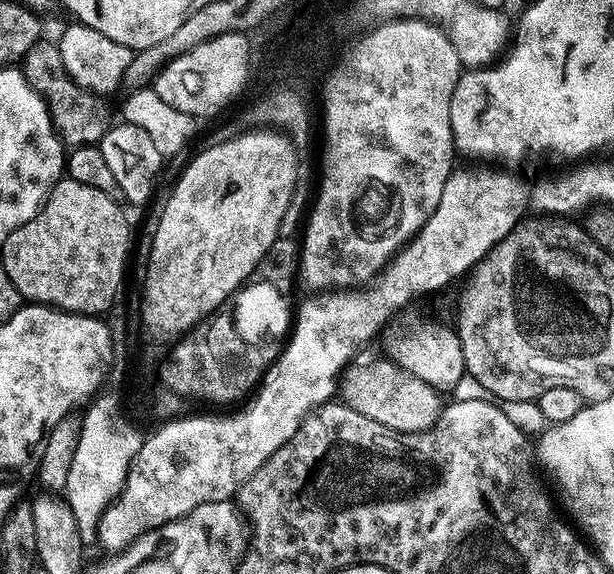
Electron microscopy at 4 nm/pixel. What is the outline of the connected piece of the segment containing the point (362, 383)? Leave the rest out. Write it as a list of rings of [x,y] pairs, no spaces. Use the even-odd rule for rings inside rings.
[[[356,358],[344,367],[343,374],[337,380],[338,398],[347,406],[357,409],[357,413],[365,413],[365,417],[373,417],[373,421],[381,421],[381,425],[394,431],[428,431],[445,406],[444,400],[439,400],[442,399],[440,392],[401,370],[399,364],[390,358],[363,358]]]

